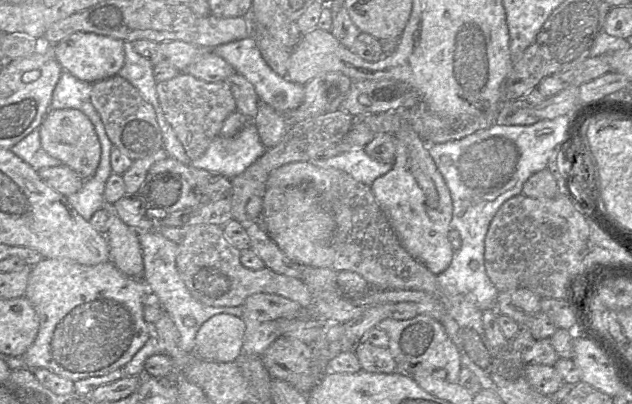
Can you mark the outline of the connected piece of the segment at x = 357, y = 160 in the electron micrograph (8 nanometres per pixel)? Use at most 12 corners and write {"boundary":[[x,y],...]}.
{"boundary":[[364,148],[308,162],[342,170],[367,186],[393,168],[378,162]]}

